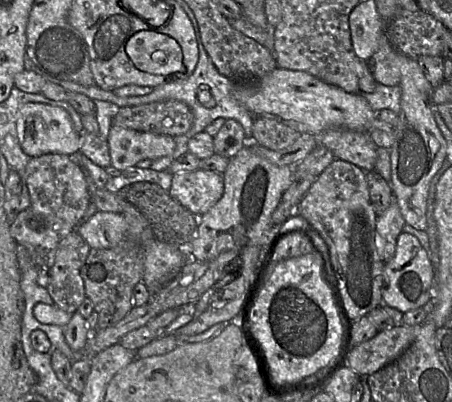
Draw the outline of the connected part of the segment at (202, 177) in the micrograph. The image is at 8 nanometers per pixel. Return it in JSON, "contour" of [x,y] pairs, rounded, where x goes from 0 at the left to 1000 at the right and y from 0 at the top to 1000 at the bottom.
{"contour":[[[449,420],[383,433],[374,470],[374,483],[436,540],[458,530],[493,478],[491,433]]]}

